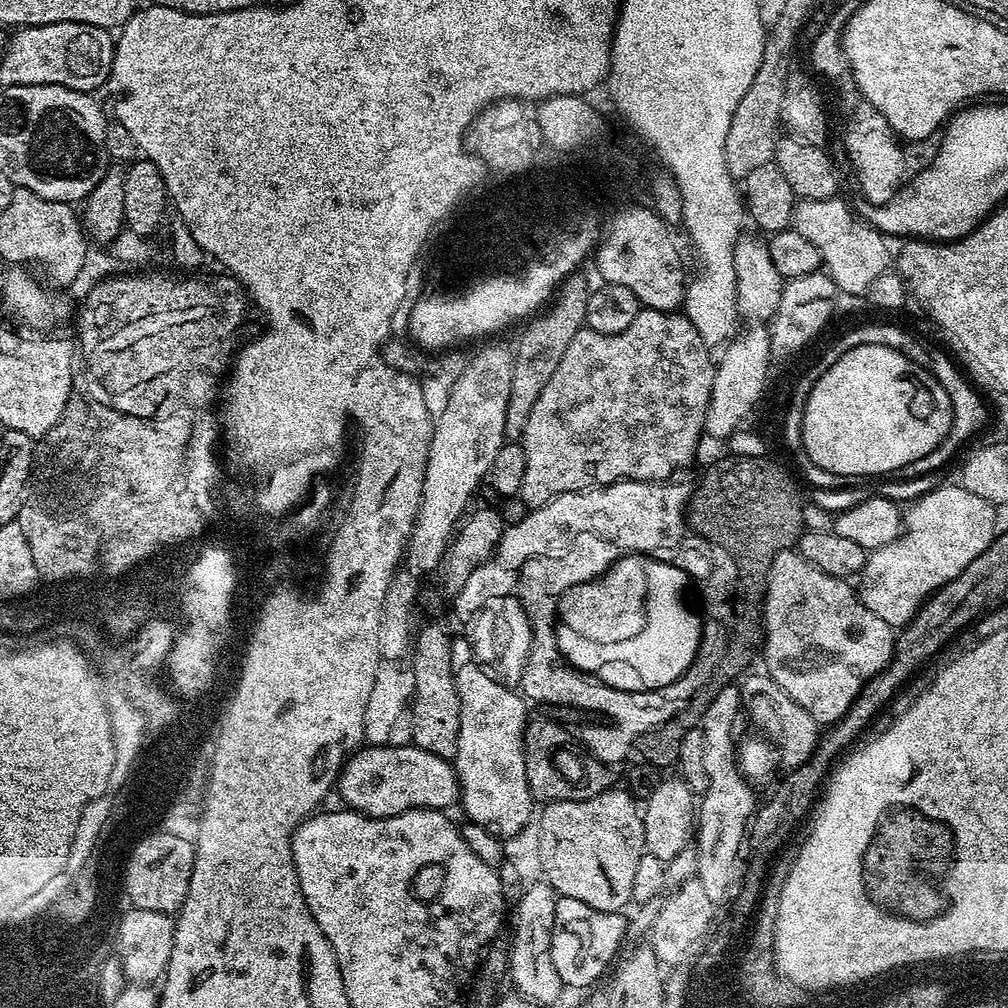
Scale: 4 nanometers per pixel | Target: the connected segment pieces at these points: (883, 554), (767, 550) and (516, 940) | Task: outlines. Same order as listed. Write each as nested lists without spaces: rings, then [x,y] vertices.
[[[956,482],[941,483],[939,487],[911,501],[909,508],[912,509],[903,513],[904,529],[898,539],[881,548],[871,549],[867,553],[864,568],[858,573],[860,601],[866,610],[874,610],[874,614],[878,614],[878,618],[882,618],[882,622],[886,622],[893,630],[903,629],[904,625],[909,624],[924,601],[946,582],[958,578],[958,574],[962,574],[962,570],[966,570],[966,566],[970,566],[970,562],[974,562],[982,550],[990,547],[998,535],[997,509],[994,505],[986,502],[986,498],[978,498],[978,494],[970,494],[970,490]]]
[[[725,456],[712,463],[704,472],[700,480],[700,488],[692,493],[686,509],[687,527],[697,536],[714,544],[725,544],[727,548],[735,550],[740,560],[739,569],[742,576],[739,584],[742,590],[753,585],[763,586],[769,582],[769,570],[777,554],[793,549],[805,531],[802,510],[804,509],[804,498],[800,494],[797,482],[790,471],[786,470],[780,463],[770,460],[768,456]]]
[[[547,882],[529,883],[520,900],[515,901],[516,917],[512,924],[512,944],[508,953],[508,976],[519,995],[532,1000],[538,1006],[552,1006],[566,987],[554,970],[552,957],[552,931],[554,930],[554,910],[556,909],[556,891]]]

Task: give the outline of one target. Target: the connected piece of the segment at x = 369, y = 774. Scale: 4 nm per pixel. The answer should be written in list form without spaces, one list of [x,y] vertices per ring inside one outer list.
[[[381,742],[377,748],[361,747],[352,753],[344,762],[338,777],[338,792],[345,800],[347,807],[353,812],[361,812],[364,816],[386,818],[408,812],[412,808],[435,808],[448,810],[451,804],[455,805],[460,799],[460,783],[456,780],[455,767],[449,761],[443,760],[438,754],[430,754],[426,750],[416,747],[415,744],[394,746]]]

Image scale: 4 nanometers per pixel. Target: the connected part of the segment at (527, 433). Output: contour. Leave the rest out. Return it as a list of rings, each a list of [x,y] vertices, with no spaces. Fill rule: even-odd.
[[[641,307],[638,318],[630,322],[630,326],[622,334],[598,334],[594,329],[584,326],[574,334],[573,340],[566,348],[557,370],[550,377],[550,382],[543,387],[533,409],[530,410],[528,421],[522,437],[522,447],[526,454],[526,474],[522,478],[519,499],[528,503],[529,509],[538,509],[548,504],[558,495],[567,492],[585,492],[588,488],[598,488],[605,484],[617,484],[619,480],[651,480],[653,482],[668,482],[679,468],[684,468],[696,456],[696,447],[700,444],[700,436],[705,435],[704,423],[708,417],[708,407],[714,386],[714,356],[698,330],[684,314],[679,311],[663,312],[653,308]]]

